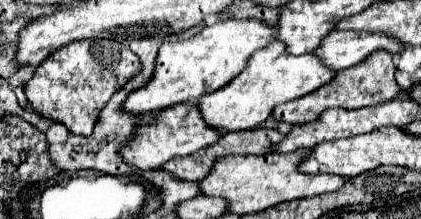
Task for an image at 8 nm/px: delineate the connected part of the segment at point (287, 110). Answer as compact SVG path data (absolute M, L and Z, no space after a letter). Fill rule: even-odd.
M376 50L360 64L338 72L328 84L318 88L318 92L310 92L310 96L302 96L302 100L292 100L290 104L280 104L274 108L274 118L284 120L286 124L308 124L328 108L364 108L388 102L400 92L394 72L396 68L392 64L392 54L386 50Z

